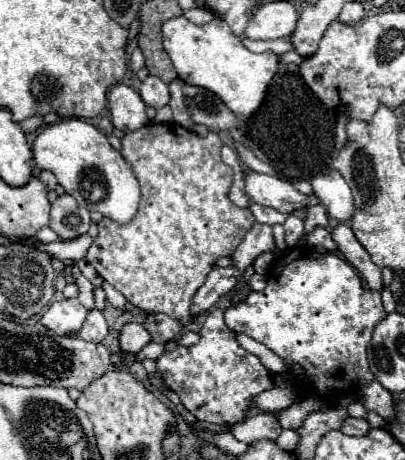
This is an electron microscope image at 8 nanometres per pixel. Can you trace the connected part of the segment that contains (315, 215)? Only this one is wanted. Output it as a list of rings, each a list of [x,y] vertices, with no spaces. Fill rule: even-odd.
[[[312,205],[308,207],[308,217],[304,221],[306,225],[306,233],[310,233],[314,227],[328,227],[328,215],[326,215],[326,209],[322,205]]]

